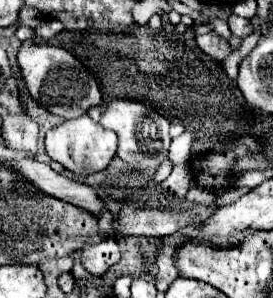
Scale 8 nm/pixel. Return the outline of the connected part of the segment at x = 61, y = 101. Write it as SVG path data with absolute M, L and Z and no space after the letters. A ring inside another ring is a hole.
M24 44L18 50L18 64L22 68L24 82L32 94L32 98L46 106L52 114L62 116L64 120L78 118L86 114L90 106L100 106L102 104L102 94L100 88L94 80L94 76L64 48L60 46L50 46L50 44ZM24 64L34 64L34 68L24 66ZM42 64L42 68L38 68ZM50 72L50 74L48 74Z

